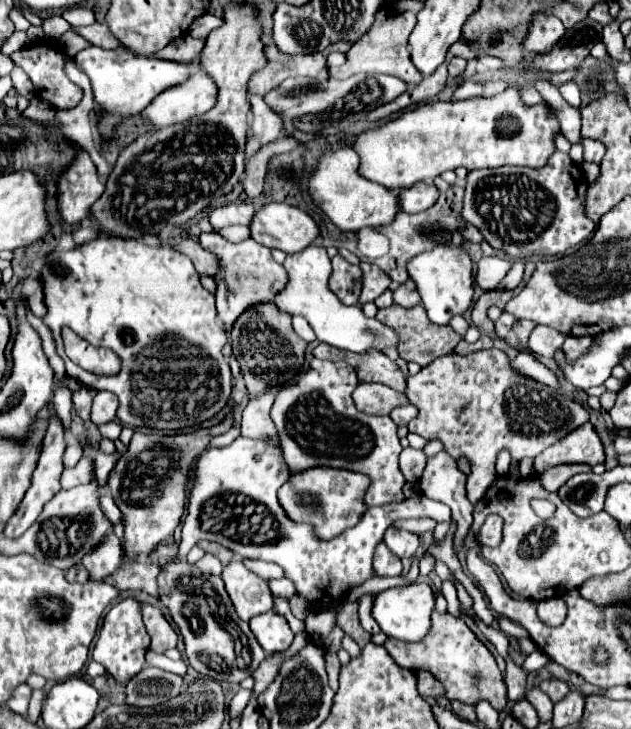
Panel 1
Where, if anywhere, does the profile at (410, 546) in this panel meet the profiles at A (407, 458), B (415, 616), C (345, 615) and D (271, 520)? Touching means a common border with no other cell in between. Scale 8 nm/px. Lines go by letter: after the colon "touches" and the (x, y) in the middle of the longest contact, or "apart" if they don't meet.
A: apart
B: apart
C: apart
D: touches (385, 531)

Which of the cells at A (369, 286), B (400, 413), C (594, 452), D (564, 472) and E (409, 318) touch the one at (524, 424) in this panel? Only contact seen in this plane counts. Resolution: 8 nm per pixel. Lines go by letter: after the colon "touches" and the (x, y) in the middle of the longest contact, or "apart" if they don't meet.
A: apart
B: touches (417, 413)
C: touches (560, 440)
D: apart
E: touches (438, 357)

